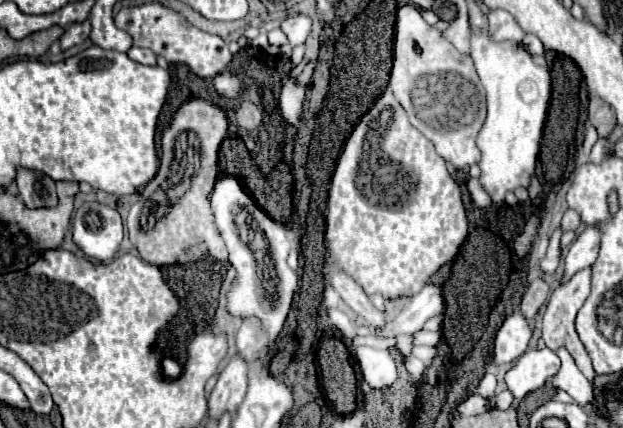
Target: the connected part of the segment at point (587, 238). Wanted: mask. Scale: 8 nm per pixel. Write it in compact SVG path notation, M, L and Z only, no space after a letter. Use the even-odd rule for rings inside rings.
M586 227L578 239L570 245L568 255L564 259L564 273L560 283L570 281L570 277L574 277L574 273L590 267L596 257L598 257L598 237L600 233L596 231L596 227Z

